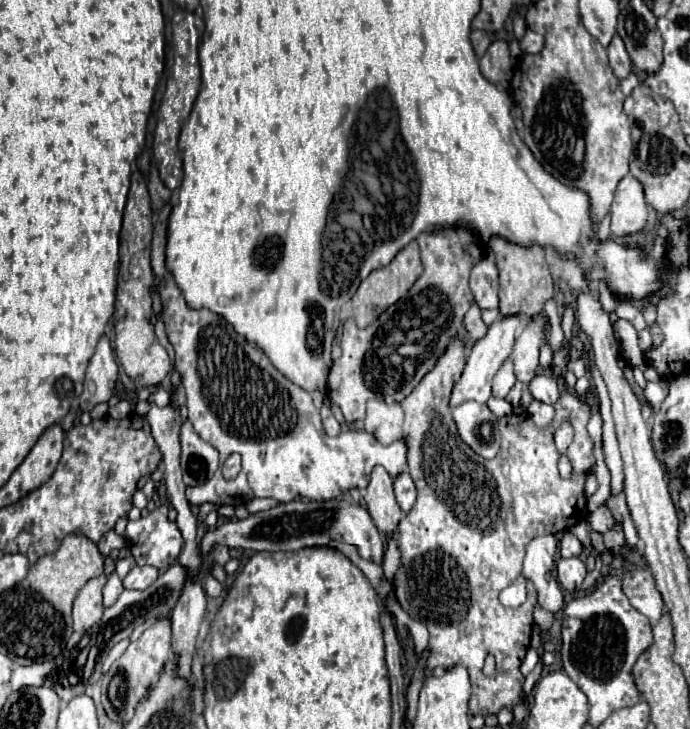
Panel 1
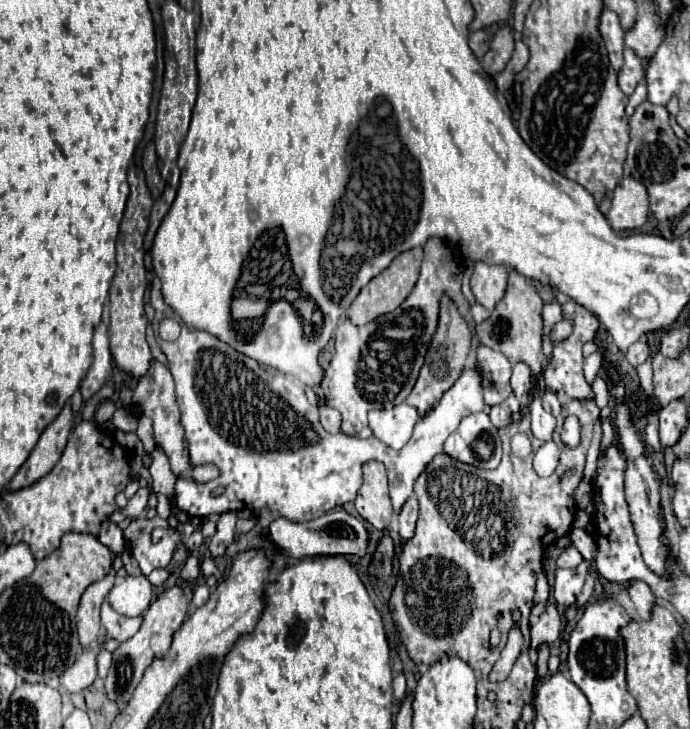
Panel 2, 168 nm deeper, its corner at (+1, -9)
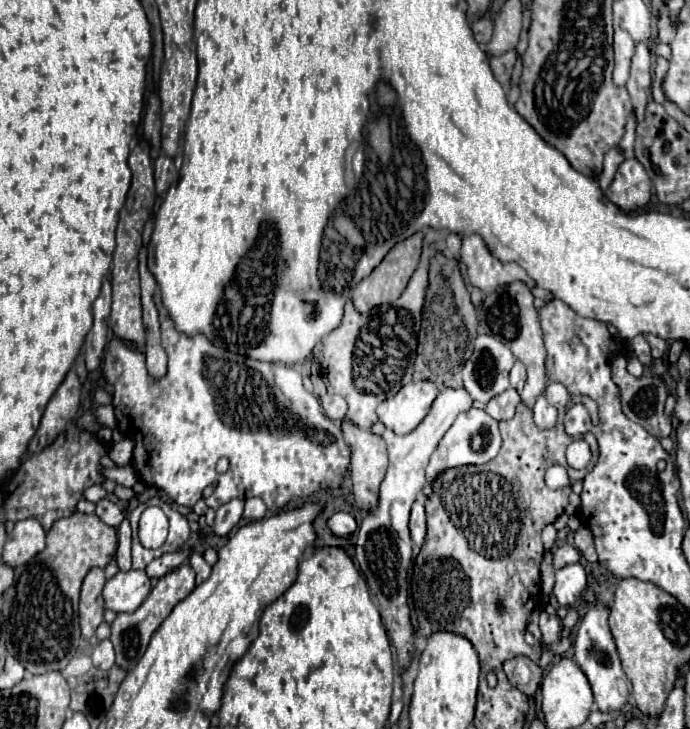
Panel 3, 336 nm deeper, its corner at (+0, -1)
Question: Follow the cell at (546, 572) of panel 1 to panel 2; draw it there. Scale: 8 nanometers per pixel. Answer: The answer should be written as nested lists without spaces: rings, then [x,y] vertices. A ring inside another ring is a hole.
[[[547,602],[547,612],[539,616],[535,628],[531,628],[531,646],[539,648],[543,642],[555,642],[561,634],[561,614],[555,604]]]

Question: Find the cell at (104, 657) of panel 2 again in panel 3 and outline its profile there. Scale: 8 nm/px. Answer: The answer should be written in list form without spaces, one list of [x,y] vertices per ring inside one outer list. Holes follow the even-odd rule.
[[[102,640],[96,644],[92,652],[92,662],[98,670],[110,670],[114,666],[114,648],[110,640]]]

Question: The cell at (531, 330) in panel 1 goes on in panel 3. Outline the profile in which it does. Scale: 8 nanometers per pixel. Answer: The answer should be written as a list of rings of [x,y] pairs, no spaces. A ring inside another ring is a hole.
[[[516,360],[514,368],[510,370],[510,384],[520,392],[524,388],[524,382],[526,382],[526,366],[520,360]]]

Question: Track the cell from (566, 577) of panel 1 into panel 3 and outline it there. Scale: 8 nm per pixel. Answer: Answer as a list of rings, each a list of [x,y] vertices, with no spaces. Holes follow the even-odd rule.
[[[580,562],[556,570],[554,596],[560,602],[560,606],[572,606],[584,588],[586,588],[586,570]]]

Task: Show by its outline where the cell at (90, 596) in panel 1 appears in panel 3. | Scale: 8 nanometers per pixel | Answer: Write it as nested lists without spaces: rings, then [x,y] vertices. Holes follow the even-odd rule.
[[[92,568],[82,584],[80,594],[80,628],[82,636],[90,640],[98,628],[98,624],[104,620],[104,598],[102,588],[106,584],[106,576],[102,568]]]

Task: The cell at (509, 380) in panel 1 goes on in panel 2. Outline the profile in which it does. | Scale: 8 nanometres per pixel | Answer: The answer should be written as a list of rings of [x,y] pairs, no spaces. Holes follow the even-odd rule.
[[[487,346],[477,348],[475,366],[479,366],[483,378],[483,398],[487,406],[501,404],[509,394],[509,378],[511,378],[511,362],[501,352],[495,352]]]

